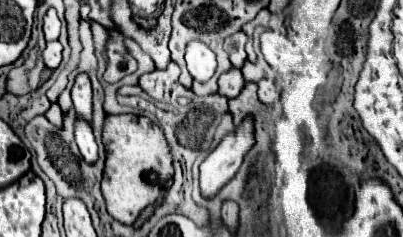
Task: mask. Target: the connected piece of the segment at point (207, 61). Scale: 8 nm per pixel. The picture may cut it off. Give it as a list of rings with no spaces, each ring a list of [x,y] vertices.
[[[190,40],[186,44],[186,64],[188,64],[188,70],[194,80],[206,82],[216,70],[216,56],[200,40],[198,42]]]

